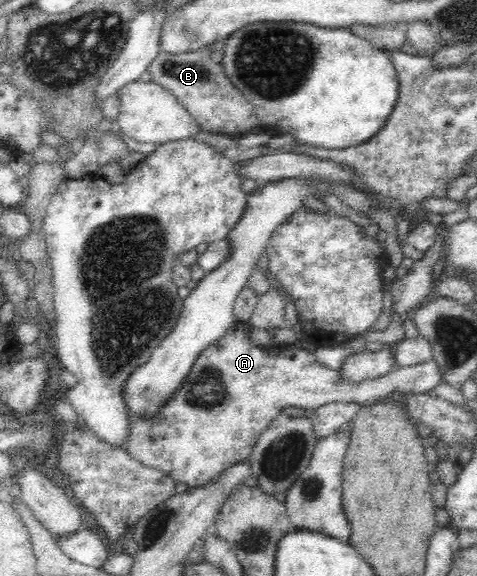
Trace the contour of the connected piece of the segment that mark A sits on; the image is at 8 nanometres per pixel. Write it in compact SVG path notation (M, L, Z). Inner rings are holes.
M232 328L222 338L213 342L196 360L186 384L162 408L161 416L154 421L144 421L131 412L130 442L124 450L144 466L169 474L176 482L185 482L188 488L204 489L220 480L220 476L252 456L260 434L277 418L286 406L315 409L326 403L374 403L395 394L424 394L443 384L445 372L434 359L412 366L400 366L372 380L353 382L345 378L340 369L321 364L313 351L304 350L301 344L279 344L271 338L270 344L261 347L250 342L245 330Z

